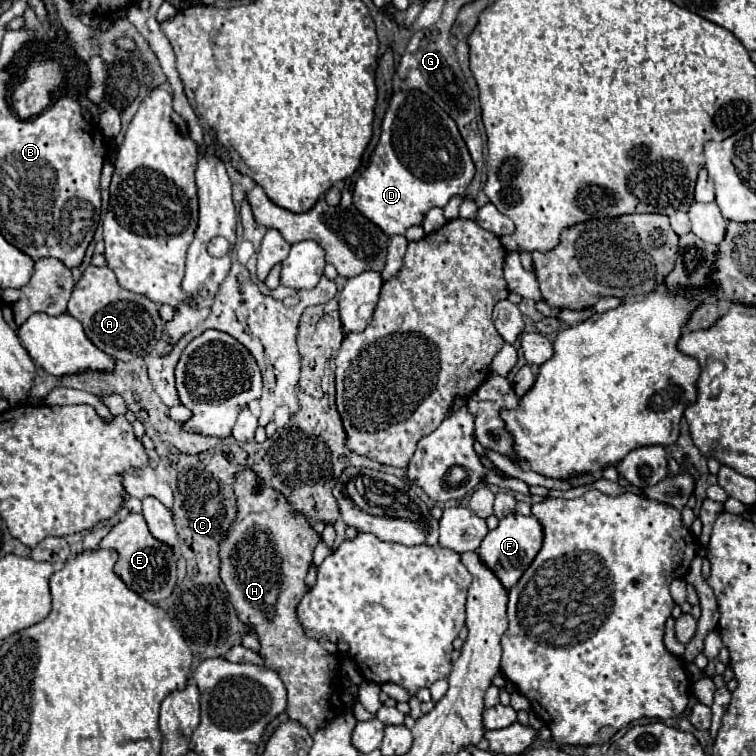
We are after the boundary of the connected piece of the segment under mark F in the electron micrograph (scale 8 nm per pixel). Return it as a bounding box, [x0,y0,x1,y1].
[477,514,543,590]

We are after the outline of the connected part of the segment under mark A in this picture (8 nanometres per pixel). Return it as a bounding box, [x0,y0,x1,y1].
[69,266,165,362]

